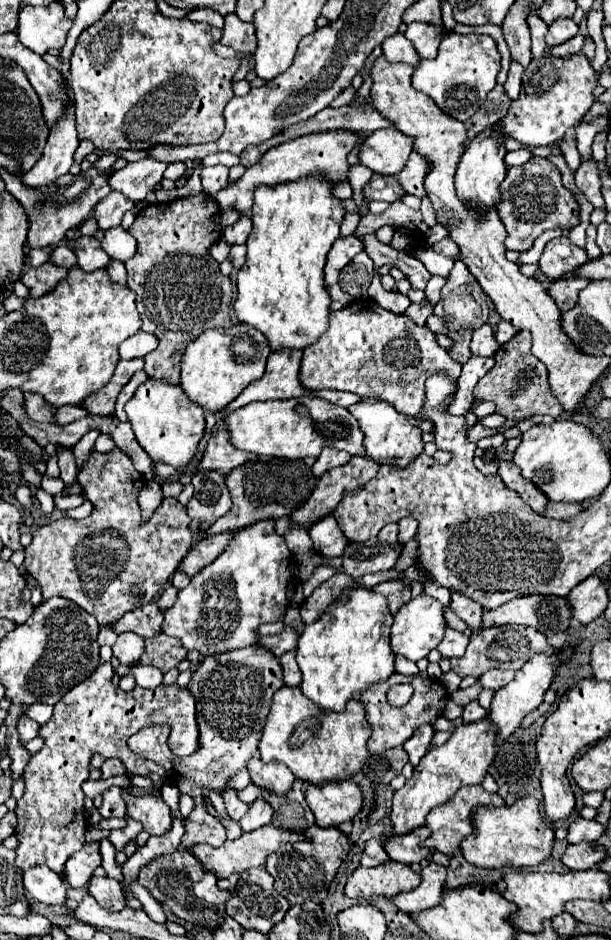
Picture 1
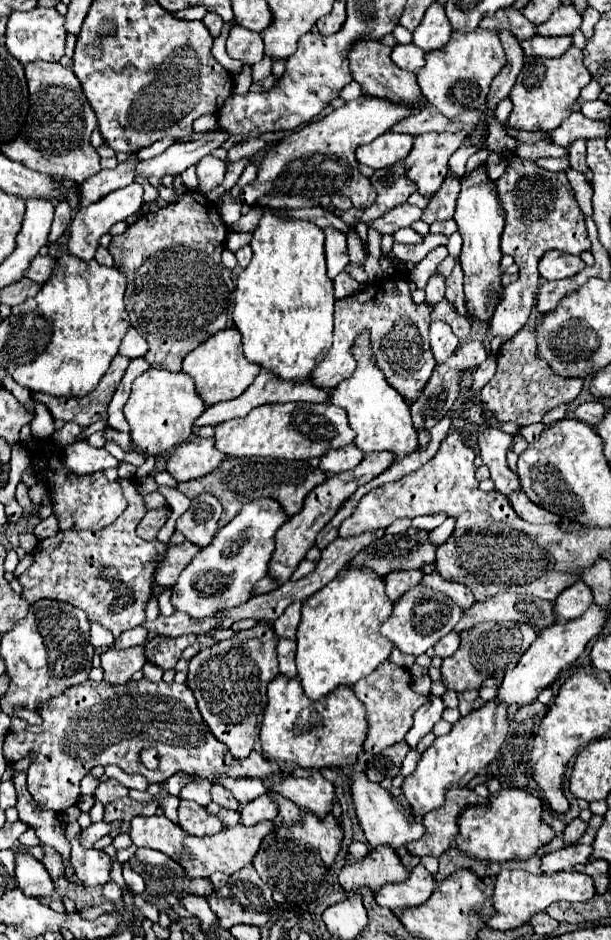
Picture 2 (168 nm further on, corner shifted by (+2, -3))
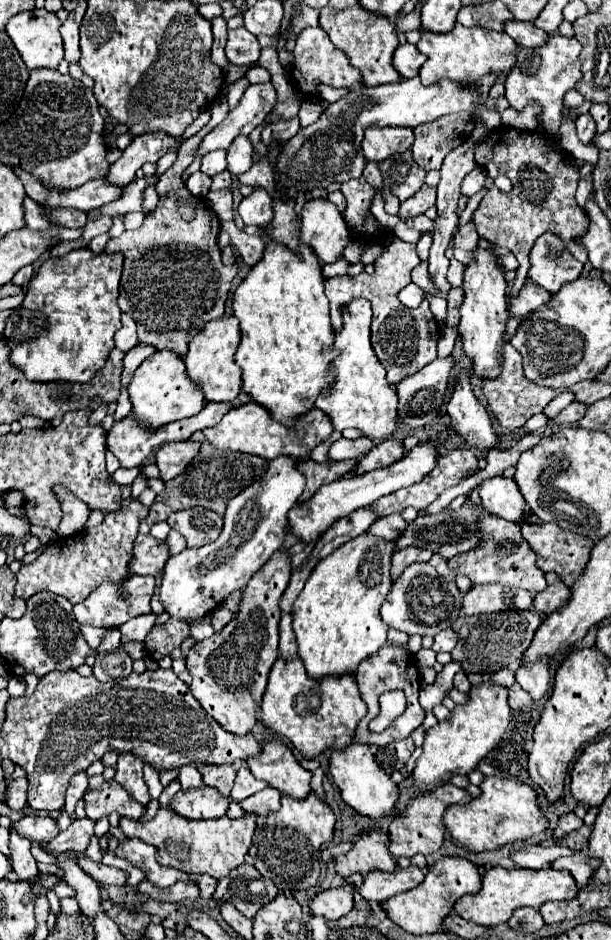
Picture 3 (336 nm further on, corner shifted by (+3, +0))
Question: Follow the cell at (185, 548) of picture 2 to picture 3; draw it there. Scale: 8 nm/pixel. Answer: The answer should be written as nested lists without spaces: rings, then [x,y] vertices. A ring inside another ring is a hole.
[[[138,533],[132,545],[132,559],[128,569],[136,575],[160,575],[162,565],[168,561],[168,545],[156,543],[152,535]]]

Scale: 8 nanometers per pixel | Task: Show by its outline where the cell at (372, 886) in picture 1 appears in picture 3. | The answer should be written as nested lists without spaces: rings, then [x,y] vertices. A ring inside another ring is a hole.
[[[364,829],[354,841],[352,849],[344,855],[336,855],[336,873],[348,877],[352,873],[370,873],[372,869],[396,871],[396,863],[388,853],[388,833],[382,829]]]

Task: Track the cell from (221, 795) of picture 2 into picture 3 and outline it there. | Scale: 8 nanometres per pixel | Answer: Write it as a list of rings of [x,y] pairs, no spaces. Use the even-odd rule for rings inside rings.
[[[198,765],[196,767],[202,773],[202,781],[210,787],[216,787],[220,793],[224,793],[226,797],[230,795],[230,789],[234,785],[234,777],[236,777],[236,767],[234,765]]]

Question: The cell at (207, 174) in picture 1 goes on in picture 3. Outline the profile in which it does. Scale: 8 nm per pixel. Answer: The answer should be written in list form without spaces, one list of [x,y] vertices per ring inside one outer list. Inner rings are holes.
[[[216,149],[216,151],[210,151],[202,157],[202,167],[200,171],[214,177],[216,173],[224,171],[226,169],[226,151],[224,149]]]

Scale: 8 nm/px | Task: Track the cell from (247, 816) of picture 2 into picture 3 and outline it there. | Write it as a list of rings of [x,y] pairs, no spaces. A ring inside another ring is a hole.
[[[266,787],[260,793],[244,799],[240,803],[240,807],[246,813],[254,813],[254,815],[270,815],[276,813],[280,809],[280,791],[274,787]]]

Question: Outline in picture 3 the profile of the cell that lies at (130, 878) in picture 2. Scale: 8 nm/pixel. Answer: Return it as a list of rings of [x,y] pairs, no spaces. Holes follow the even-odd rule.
[[[144,881],[144,883],[138,885],[138,889],[144,895],[148,895],[148,897],[160,901],[160,903],[164,903],[164,901],[184,903],[186,899],[196,899],[198,897],[198,885],[196,883],[184,883],[184,881],[178,881],[168,889],[160,889],[160,887],[152,885],[150,881]]]

